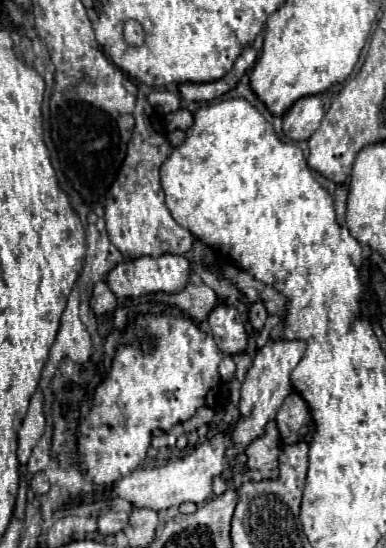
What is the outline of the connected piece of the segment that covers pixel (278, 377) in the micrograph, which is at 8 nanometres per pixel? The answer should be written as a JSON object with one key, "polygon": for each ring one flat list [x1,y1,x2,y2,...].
{"polygon":[[268,340,268,344,264,348,258,350,246,380,242,384,242,398,240,398,240,418,234,424,234,430,230,434,230,448,226,450,226,458,228,458,228,468,224,470,224,480,232,480,236,474,242,474,248,470,246,462,246,448,248,444,252,444,256,438,266,434,266,424,270,420,276,418,284,398,292,392,292,384,290,384,290,372,294,370,294,366,300,362,302,354,304,354,304,342,288,342,288,340]]}

